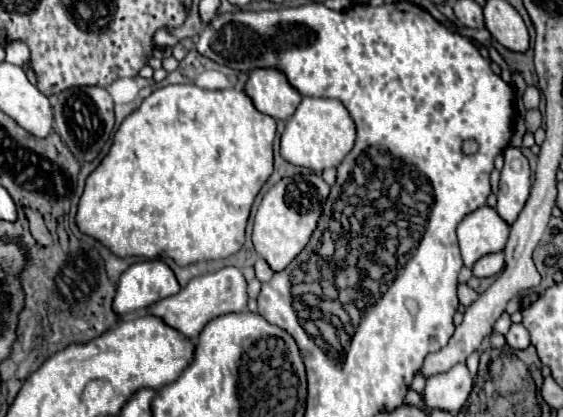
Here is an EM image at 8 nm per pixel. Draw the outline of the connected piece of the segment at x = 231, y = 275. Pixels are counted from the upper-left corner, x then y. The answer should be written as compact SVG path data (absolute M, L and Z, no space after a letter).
M225 266L225 268L217 270L217 272L193 278L177 294L173 294L169 298L163 298L155 306L151 306L149 312L163 318L169 326L177 328L187 338L197 338L197 334L203 330L203 326L209 320L213 320L213 318L217 318L221 314L247 310L247 300L249 300L247 282L245 282L241 270L235 268L235 266Z

